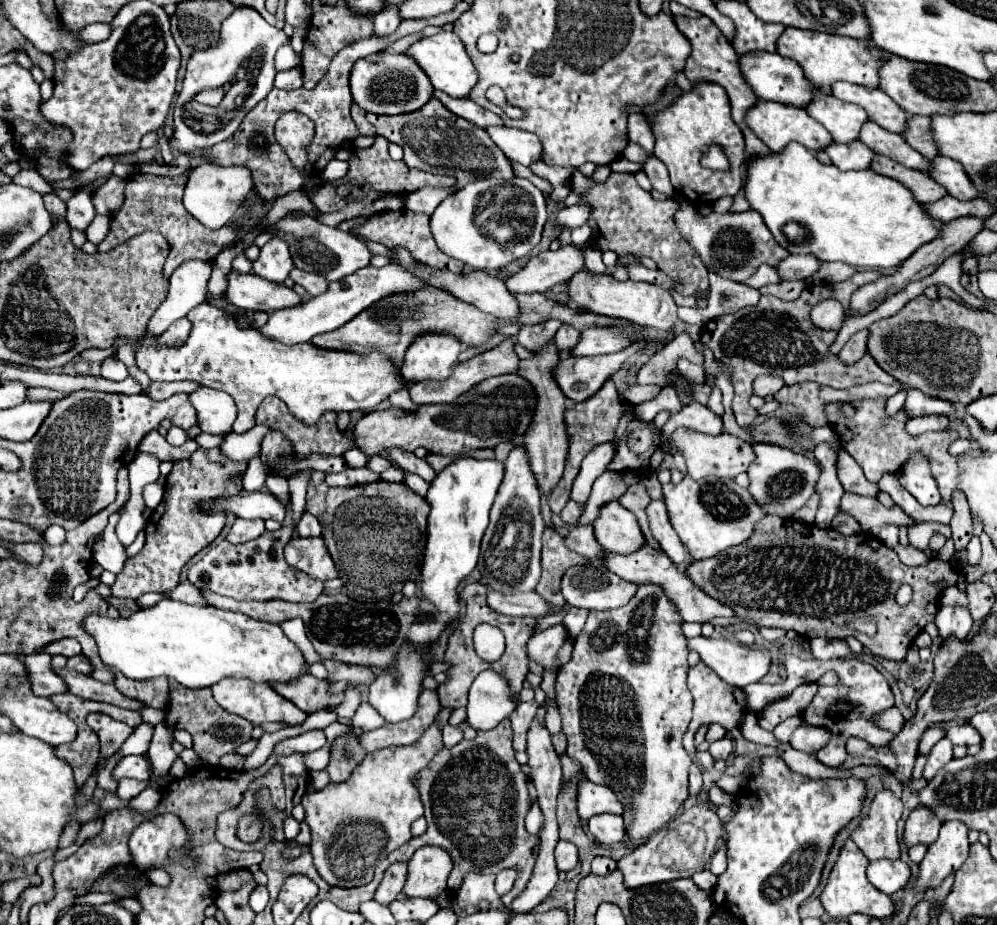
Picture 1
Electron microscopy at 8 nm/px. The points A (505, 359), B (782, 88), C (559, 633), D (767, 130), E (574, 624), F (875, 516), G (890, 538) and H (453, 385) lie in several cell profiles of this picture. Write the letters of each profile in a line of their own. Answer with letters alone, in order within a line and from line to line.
A H
B
C
D
E
F
G

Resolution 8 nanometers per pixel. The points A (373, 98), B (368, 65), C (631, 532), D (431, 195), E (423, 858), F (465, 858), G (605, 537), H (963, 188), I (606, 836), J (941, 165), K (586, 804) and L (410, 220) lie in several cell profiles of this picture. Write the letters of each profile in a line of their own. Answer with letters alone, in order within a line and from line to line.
A B
C G
D
E
F
H J
I
K
L

